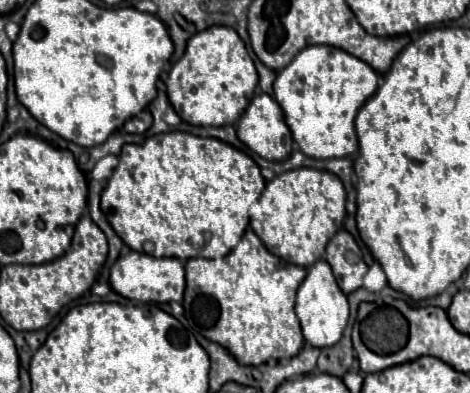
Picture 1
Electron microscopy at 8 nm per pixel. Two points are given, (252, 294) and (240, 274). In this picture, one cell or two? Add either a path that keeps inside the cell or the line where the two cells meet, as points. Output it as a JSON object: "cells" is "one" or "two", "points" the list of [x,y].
{"cells":"one","points":[[247,283]]}

